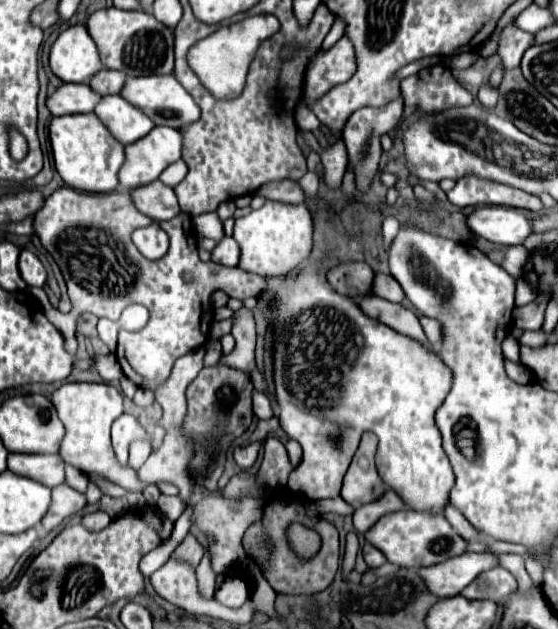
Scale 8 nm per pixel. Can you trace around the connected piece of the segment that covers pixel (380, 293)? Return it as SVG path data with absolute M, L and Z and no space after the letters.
M375 273L373 279L373 293L381 299L393 301L393 303L401 303L405 293L401 289L401 285L395 281L395 277L391 277L389 273Z

